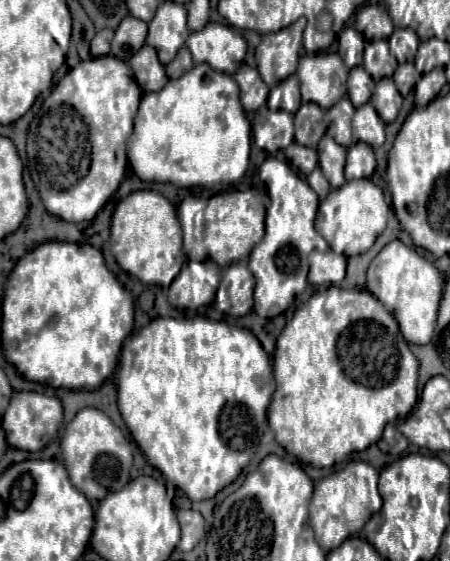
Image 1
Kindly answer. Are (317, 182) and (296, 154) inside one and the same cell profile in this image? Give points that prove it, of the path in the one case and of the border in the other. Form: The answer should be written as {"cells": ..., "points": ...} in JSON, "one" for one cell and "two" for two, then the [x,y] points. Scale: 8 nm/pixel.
{"cells":"two","points":[[306,177],[317,166],[319,166]]}

